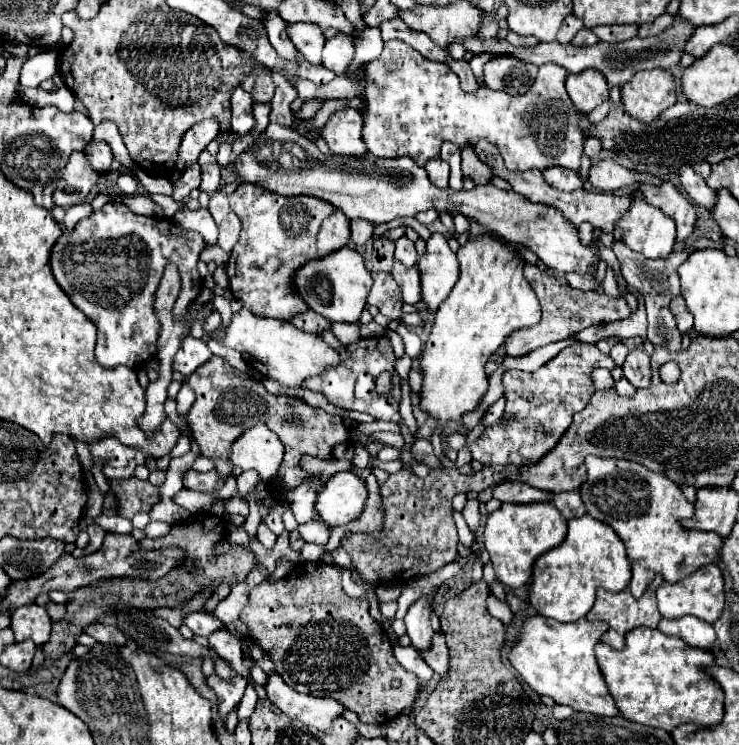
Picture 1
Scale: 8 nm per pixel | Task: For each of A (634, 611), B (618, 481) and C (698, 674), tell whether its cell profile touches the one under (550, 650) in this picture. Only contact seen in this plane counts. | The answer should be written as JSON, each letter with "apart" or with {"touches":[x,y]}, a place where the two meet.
{"A":{"touches":[601,620]},"B":"apart","C":{"touches":[604,678]}}

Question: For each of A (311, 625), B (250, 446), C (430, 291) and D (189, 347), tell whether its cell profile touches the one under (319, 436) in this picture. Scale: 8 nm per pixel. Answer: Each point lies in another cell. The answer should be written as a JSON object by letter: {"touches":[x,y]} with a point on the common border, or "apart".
{"A":"apart","B":{"touches":[274,433]},"C":"apart","D":{"touches":[198,366]}}

